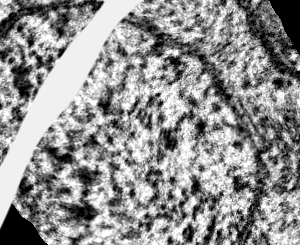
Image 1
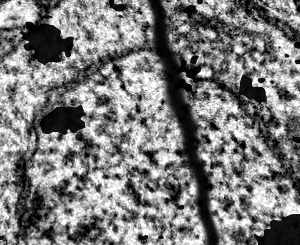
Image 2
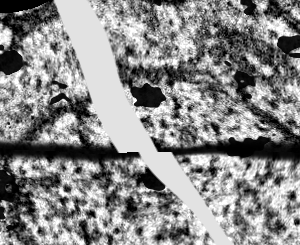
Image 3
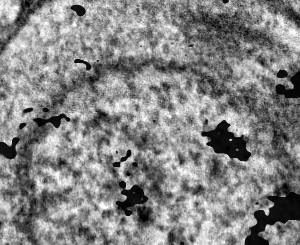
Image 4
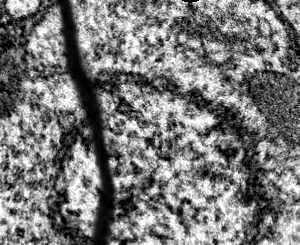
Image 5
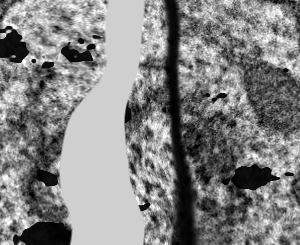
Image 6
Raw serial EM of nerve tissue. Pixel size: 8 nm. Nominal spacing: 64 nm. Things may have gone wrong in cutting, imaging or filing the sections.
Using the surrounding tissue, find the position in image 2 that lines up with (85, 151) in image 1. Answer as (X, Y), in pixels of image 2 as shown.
(138, 198)

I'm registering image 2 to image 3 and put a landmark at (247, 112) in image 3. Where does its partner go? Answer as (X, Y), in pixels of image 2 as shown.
(209, 95)

